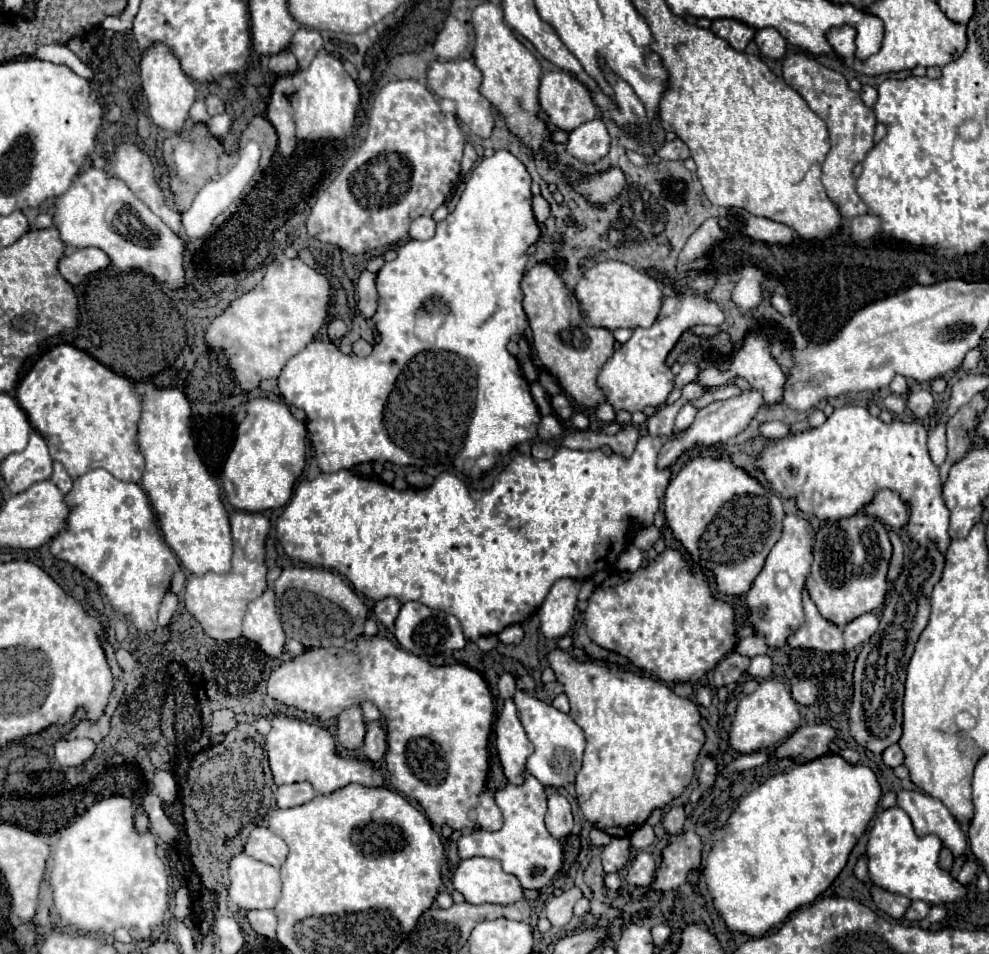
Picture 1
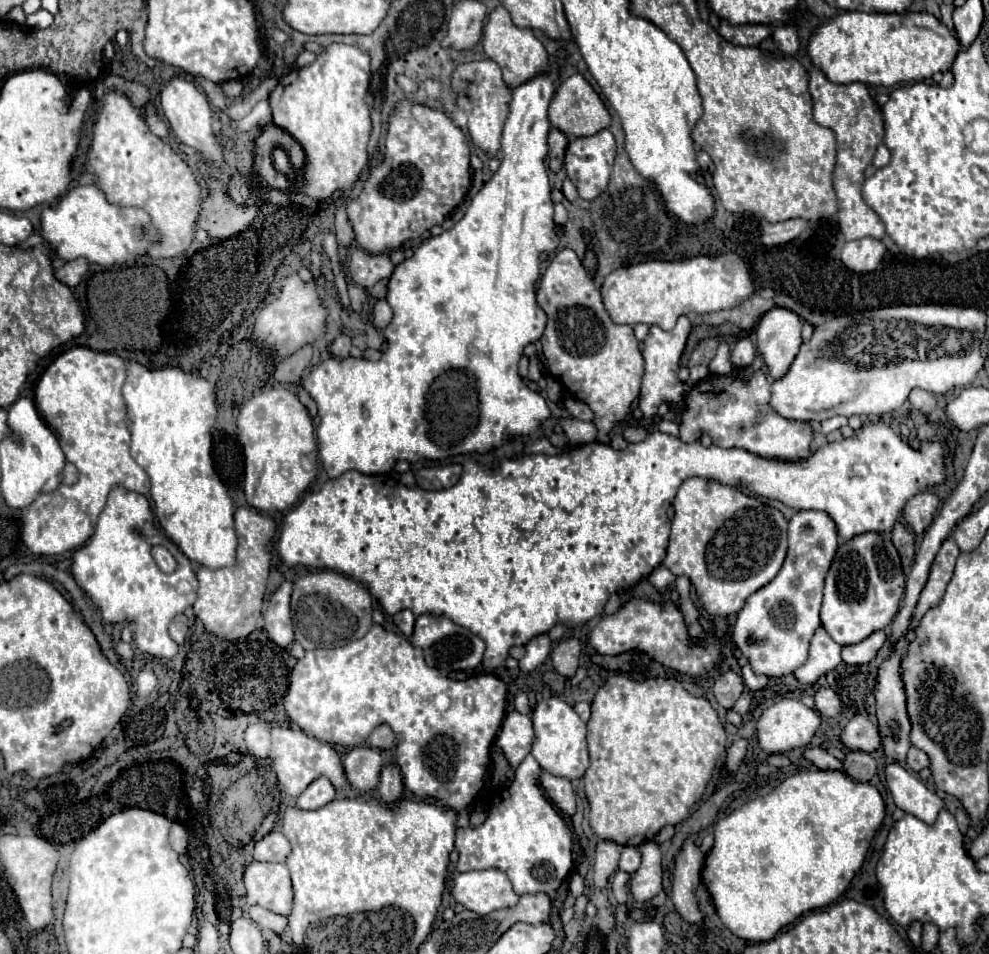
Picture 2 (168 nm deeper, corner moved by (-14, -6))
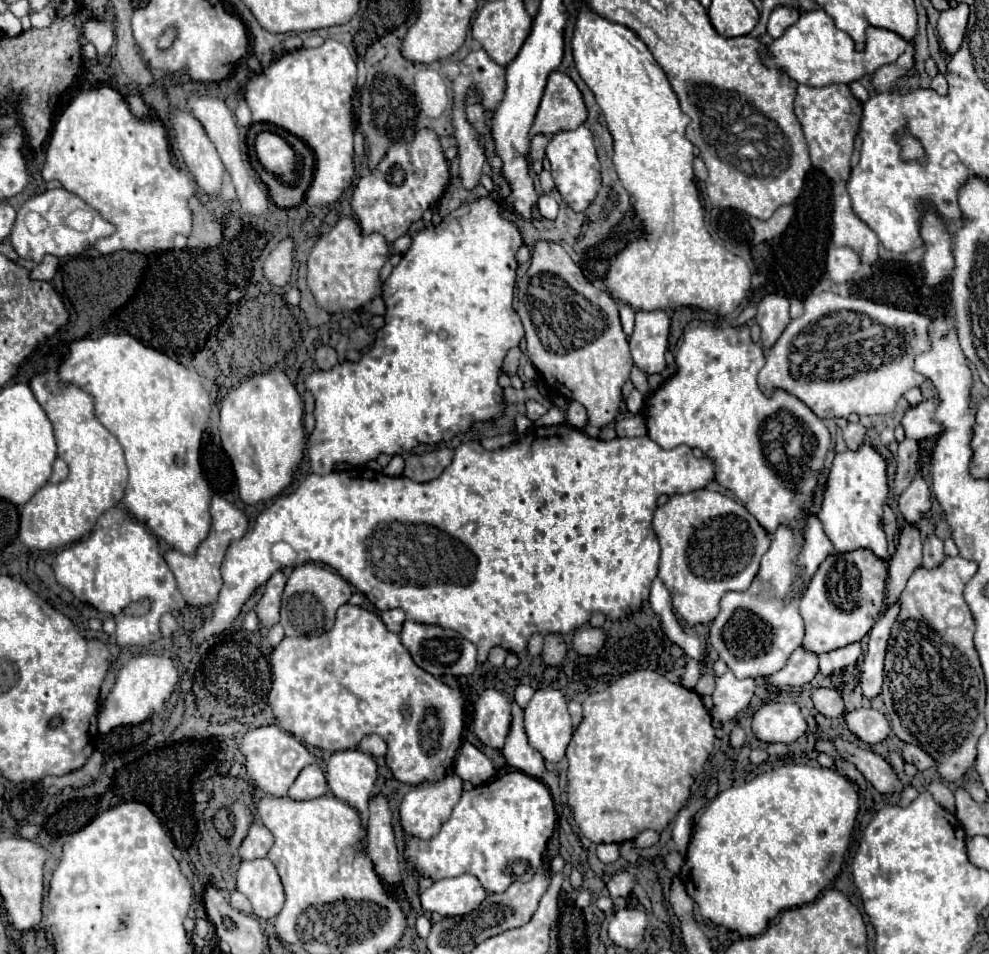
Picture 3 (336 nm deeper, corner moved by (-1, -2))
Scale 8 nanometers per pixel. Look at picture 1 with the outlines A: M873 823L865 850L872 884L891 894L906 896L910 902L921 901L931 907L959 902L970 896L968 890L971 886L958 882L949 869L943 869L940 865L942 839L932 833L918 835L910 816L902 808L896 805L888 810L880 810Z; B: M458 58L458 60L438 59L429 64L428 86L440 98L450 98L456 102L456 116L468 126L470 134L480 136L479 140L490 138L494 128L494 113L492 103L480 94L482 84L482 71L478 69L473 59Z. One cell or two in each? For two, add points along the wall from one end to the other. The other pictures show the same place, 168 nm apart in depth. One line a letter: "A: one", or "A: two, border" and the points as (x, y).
A: one
B: one

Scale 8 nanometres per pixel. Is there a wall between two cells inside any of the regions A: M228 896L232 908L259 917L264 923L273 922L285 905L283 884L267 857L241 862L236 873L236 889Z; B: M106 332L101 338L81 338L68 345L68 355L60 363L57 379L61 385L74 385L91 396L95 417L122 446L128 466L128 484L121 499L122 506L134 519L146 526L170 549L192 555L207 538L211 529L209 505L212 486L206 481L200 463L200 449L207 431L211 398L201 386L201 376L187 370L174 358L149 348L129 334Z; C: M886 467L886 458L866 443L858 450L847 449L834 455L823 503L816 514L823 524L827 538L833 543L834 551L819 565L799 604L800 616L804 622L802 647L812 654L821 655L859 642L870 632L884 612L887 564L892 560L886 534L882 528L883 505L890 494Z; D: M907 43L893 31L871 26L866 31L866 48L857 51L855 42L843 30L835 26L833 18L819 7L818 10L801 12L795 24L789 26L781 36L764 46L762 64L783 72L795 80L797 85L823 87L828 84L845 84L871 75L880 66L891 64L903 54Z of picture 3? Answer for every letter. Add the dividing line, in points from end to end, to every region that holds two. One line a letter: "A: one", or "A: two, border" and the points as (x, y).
A: two, border (235, 889), (247, 898), (252, 914)
B: one
C: two, border (834, 551), (846, 552), (852, 549), (866, 548), (887, 563)
D: one

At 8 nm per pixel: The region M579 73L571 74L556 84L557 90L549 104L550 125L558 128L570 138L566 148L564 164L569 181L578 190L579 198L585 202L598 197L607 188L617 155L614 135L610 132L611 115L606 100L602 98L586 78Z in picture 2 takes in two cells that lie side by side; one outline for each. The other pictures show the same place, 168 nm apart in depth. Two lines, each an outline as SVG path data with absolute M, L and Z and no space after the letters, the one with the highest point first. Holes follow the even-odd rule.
M581 71L560 80L549 104L548 116L551 127L558 128L569 138L592 136L600 130L609 129L611 123L606 100L592 88L582 74Z
M610 129L600 130L600 132L592 136L570 138L569 145L566 148L563 167L565 167L569 176L568 180L578 190L578 200L582 201L583 198L586 198L585 202L588 203L607 188L616 155L617 146Z

